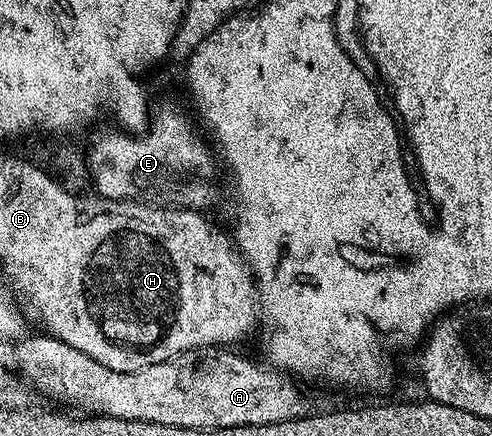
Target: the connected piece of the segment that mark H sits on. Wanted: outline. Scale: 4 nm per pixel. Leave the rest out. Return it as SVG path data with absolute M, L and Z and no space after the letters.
M111 228L111 232L91 248L91 256L87 256L87 264L83 264L79 296L83 296L83 308L87 308L91 324L95 324L95 332L99 332L111 348L147 356L147 352L155 352L155 348L171 336L171 328L175 328L175 320L179 320L179 308L183 308L183 280L179 280L179 268L175 268L175 260L171 260L171 252L167 252L167 244L163 244L159 236L139 232L139 228Z

